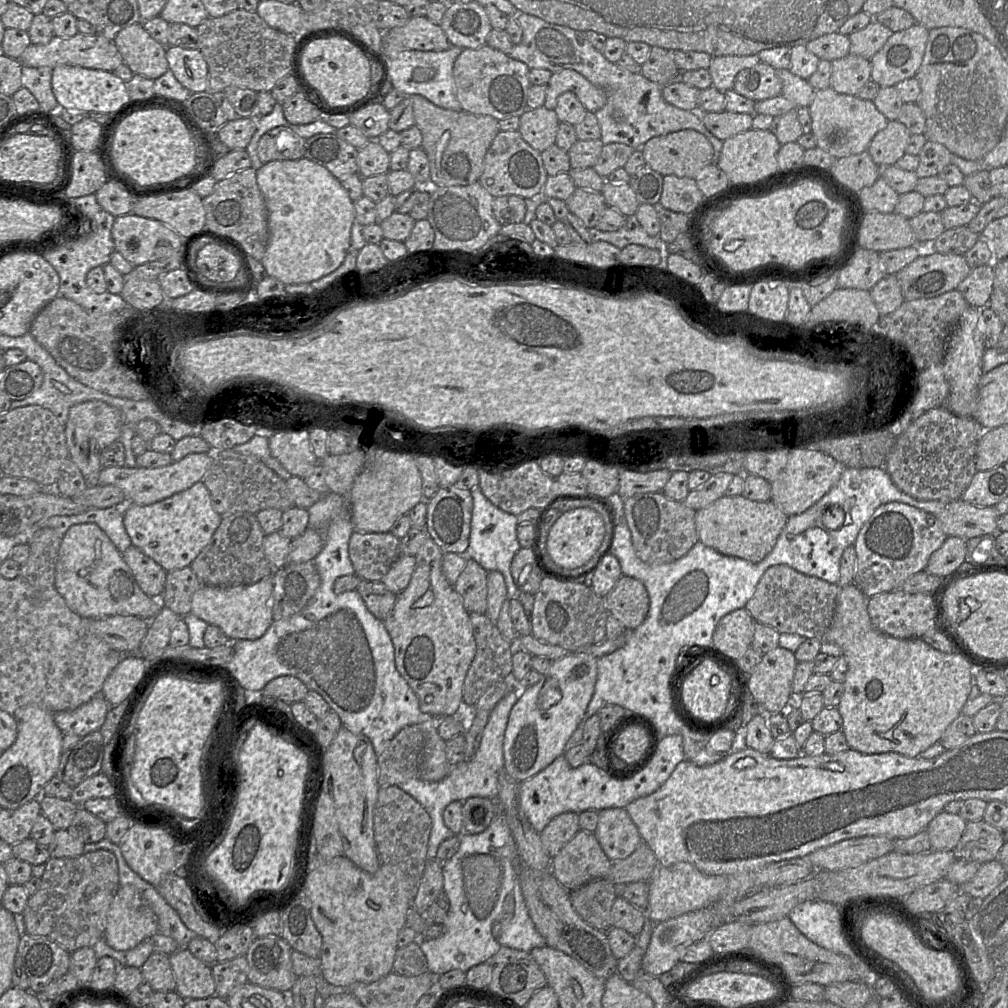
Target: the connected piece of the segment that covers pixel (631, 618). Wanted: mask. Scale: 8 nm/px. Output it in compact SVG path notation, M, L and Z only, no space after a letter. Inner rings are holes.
M622 575L605 597L606 611L628 630L641 625L649 612L650 599L644 584Z

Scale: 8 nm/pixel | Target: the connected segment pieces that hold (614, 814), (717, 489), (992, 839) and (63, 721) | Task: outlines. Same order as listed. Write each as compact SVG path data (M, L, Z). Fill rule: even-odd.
M607 808L598 811L594 834L605 854L618 861L628 857L642 842L642 837L625 808Z
M731 473L711 475L701 486L689 491L687 497L683 500L684 505L695 511L707 507L724 496L724 492L733 477L734 474Z
M984 820L969 821L953 851L956 859L984 864L998 859L1004 843L1004 834L1000 829Z
M99 692L74 710L55 712L54 721L63 734L84 737L101 728L111 707L102 692Z

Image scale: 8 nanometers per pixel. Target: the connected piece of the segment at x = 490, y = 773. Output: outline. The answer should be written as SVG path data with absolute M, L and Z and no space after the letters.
M516 686L490 712L480 746L472 758L463 760L457 765L452 766L449 774L438 782L428 782L420 778L412 778L398 785L417 800L431 817L432 829L428 842L428 860L436 858L440 843L452 835L451 830L445 825L443 819L444 810L452 801L464 802L471 797L485 797L497 801L499 793L498 777L504 768L503 743L505 730L510 712L520 698L522 689L524 688Z

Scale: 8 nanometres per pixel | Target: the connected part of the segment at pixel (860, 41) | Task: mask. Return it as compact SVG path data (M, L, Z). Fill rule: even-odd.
M872 20L865 28L848 36L850 53L871 59L885 44L893 32Z

